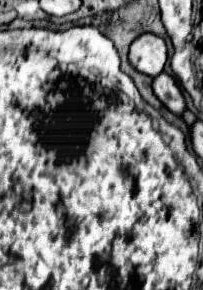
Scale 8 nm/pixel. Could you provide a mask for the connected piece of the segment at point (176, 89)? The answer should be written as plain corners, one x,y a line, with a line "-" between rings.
167,73
157,75
153,79
153,91
169,111
173,111
175,115
183,115
185,113
185,109
187,109
185,95
183,95
181,87
177,85
177,81
171,75
167,75

